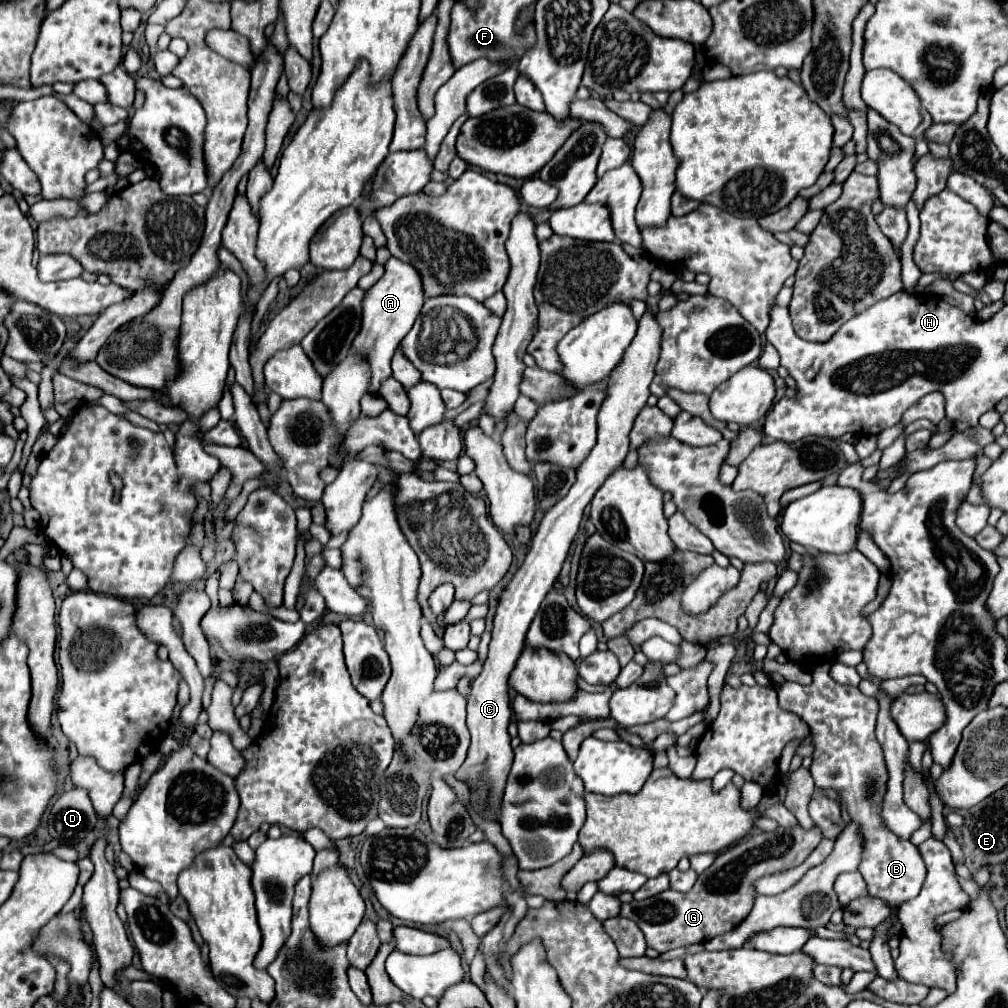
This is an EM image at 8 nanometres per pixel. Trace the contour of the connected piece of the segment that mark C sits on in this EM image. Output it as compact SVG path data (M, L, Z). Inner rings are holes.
M646 312L638 322L636 338L628 346L622 364L612 372L608 380L608 396L598 414L598 442L590 450L588 458L578 466L576 482L570 488L570 492L544 514L540 528L530 542L532 546L526 554L524 564L518 568L514 578L506 586L500 598L500 604L496 608L490 652L484 662L484 670L472 682L472 694L468 696L468 728L472 734L472 744L470 744L466 762L462 764L460 772L456 772L456 780L466 782L470 788L478 788L478 786L486 788L488 792L486 802L480 804L474 798L470 798L470 806L486 820L498 820L506 776L510 772L512 758L514 758L514 752L510 746L510 734L508 734L508 724L512 716L510 686L508 686L510 672L514 670L516 660L522 654L528 626L536 616L540 602L552 590L552 584L556 582L556 576L562 570L570 544L578 534L584 508L590 504L592 496L604 484L604 480L616 470L616 466L620 466L620 462L624 462L628 454L628 430L632 430L632 422L636 420L636 414L646 406L646 400L650 396L648 386L654 378L654 366L658 362L660 330L662 328L658 326L656 318L652 318L650 312ZM482 774L486 774L488 780L482 780L480 778Z

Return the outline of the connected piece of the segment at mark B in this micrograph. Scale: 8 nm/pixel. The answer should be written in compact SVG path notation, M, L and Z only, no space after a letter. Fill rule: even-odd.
M818 664L814 668L814 682L802 686L796 682L786 682L778 688L778 704L782 710L800 716L810 726L812 736L812 766L810 774L818 790L834 790L838 794L838 804L846 806L850 818L862 828L864 834L864 854L858 866L862 874L868 896L880 898L888 904L890 916L874 928L874 938L870 942L870 954L876 964L878 976L886 980L898 980L894 970L894 960L890 956L888 932L898 920L896 910L902 902L914 898L926 878L926 866L918 848L910 840L896 838L884 826L880 818L880 806L884 800L884 790L888 782L888 768L884 766L884 752L876 740L876 716L878 702L876 698L864 696L854 686L842 686L828 676L830 664Z

